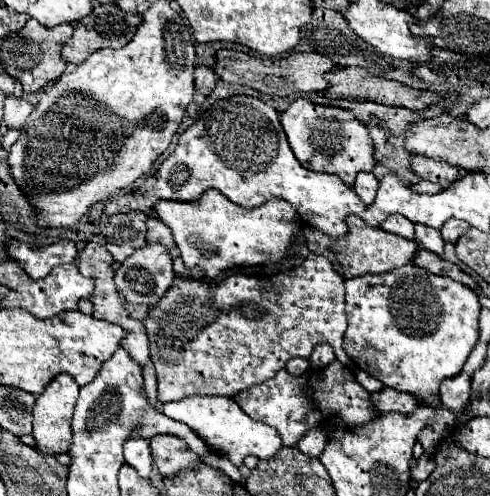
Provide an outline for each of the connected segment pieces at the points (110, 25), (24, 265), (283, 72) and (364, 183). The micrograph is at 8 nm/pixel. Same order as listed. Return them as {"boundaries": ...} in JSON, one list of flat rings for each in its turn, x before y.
{"boundaries":[[[96,4,94,10,84,20,74,24,74,34,64,44,62,56,64,56,64,60,68,60,72,64,82,64,92,52,96,52,100,48,120,48,120,46,126,46,132,40,132,36,136,32,136,28,140,26,140,22,142,22,142,16,124,12,116,4]],[[62,240,58,244,50,244,44,248,30,248,20,242,10,242,6,246,6,256,20,264,20,268,32,278,40,280,48,276,48,272,58,264,76,262,76,244,70,240]],[[220,50,216,54,214,72,224,82,244,84,244,86,250,86,262,94,290,96,290,94,298,94,298,92,324,92,328,88,324,74,334,68,336,68,336,64,328,56,322,56,316,52,298,52,298,54,290,54,288,58,270,60,270,58,252,56,252,54,238,52,238,50]],[[360,172,356,176,356,184,354,184,356,194,362,198,364,204,372,204,376,198,376,190,378,190,378,180,374,178,374,174,370,172]]]}

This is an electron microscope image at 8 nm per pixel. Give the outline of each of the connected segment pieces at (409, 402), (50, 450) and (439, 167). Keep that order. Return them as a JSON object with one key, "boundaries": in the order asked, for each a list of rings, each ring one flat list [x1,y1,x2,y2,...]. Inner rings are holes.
{"boundaries":[[[382,388,372,394,372,404,376,404,376,412,388,414,388,412,402,412,410,414,416,410,416,398,412,394,396,392,392,388]],[[60,374,56,376,46,390,38,396,36,406,34,406,34,440,36,440,36,450,40,450,44,456,58,456,58,454,66,454,68,448,72,446,72,412,74,412,74,404,78,400,78,390,80,386,74,382,72,376,68,374]],[[410,156,410,166,414,170,414,174,418,174,424,180,436,182,442,188,452,186,458,178,460,178,460,170,452,164,448,164,446,160,432,160,428,156]]]}

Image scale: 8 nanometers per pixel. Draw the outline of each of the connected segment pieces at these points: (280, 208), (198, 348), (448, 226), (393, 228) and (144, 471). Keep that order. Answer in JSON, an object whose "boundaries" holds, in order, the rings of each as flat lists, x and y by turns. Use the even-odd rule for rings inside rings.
{"boundaries":[[[208,190,200,200,192,202,160,200,154,210,172,230,184,266,200,266,210,280,228,268,252,268,280,260,280,256,292,248,292,240,296,240,302,228,298,212,292,210,286,200,268,200,260,208,246,210,232,204,218,190],[192,242,196,242,196,246]],[[308,254,306,260,300,266,290,268,288,272,278,272,278,274,272,274,272,276,242,276,242,274,236,274,236,276,228,276,224,282,220,282,216,286,210,286,204,278,196,280,196,276,192,276,192,272,184,270,184,276,176,276,172,288,168,288,168,292,160,298,160,302,148,310,148,314,144,316,142,324,144,324,144,330,146,330,148,340,150,340,150,360,152,360,154,370,156,370,158,400,162,404,164,402,172,402,172,400,182,400,182,398,188,398,188,396,204,396,204,394,232,398,240,390,244,390,244,388,248,388,252,384,260,384,260,382,268,380,268,378,276,376,276,372,282,370,290,358,296,358,296,356,308,358,312,354,312,348,316,344,322,344,322,342,328,342,334,348,334,352,336,352,336,356,338,356,338,360,342,364,352,366,352,360,346,356,346,352,342,348,342,336,346,332,344,278,340,278,340,274,332,268,332,264,324,256,316,256,316,254]],[[448,220,444,226,442,226,442,230,440,230,440,234,442,234,442,238,446,240,446,242,456,242,458,238,460,238,460,234,462,234,462,230,466,230,468,228,468,224,466,222,458,222,458,220]],[[400,214,388,216,388,218,380,224,380,228,386,230,386,232,390,232,390,234,402,236,402,238,406,238,406,240,414,240,414,224,412,224,408,218,400,216]],[[130,438,124,444,124,460,138,472,138,476,150,478,152,456,150,456,150,446,144,438]]]}

